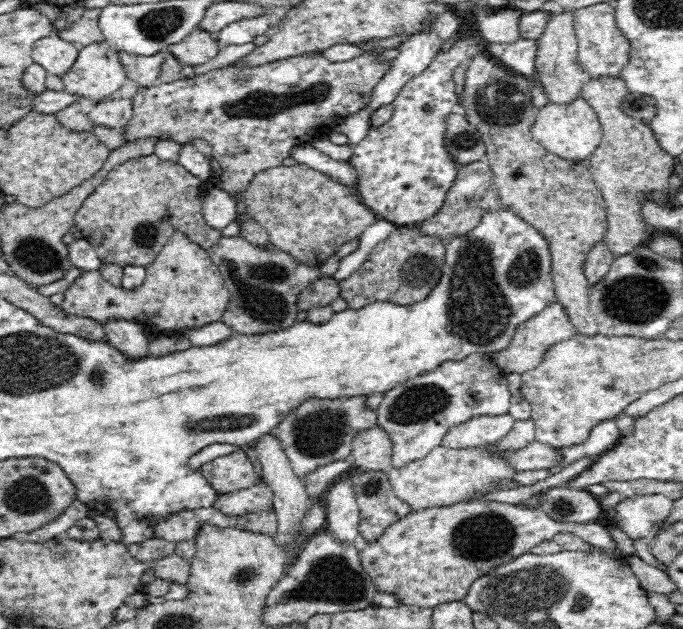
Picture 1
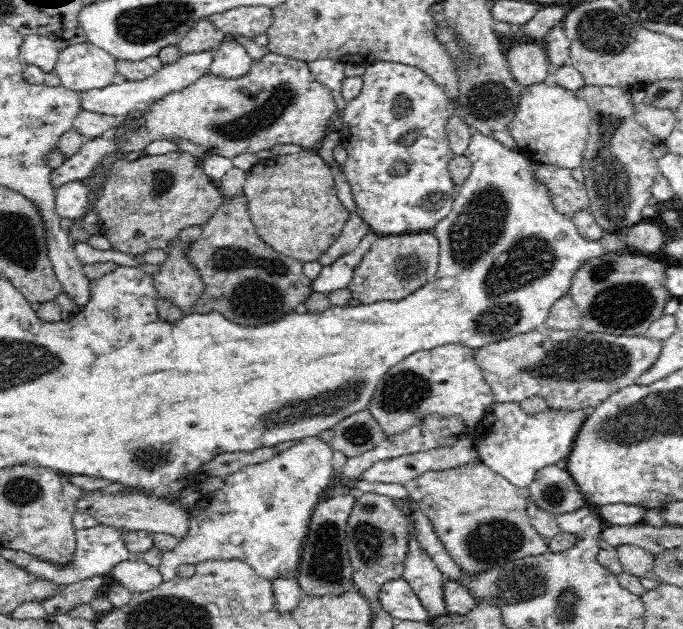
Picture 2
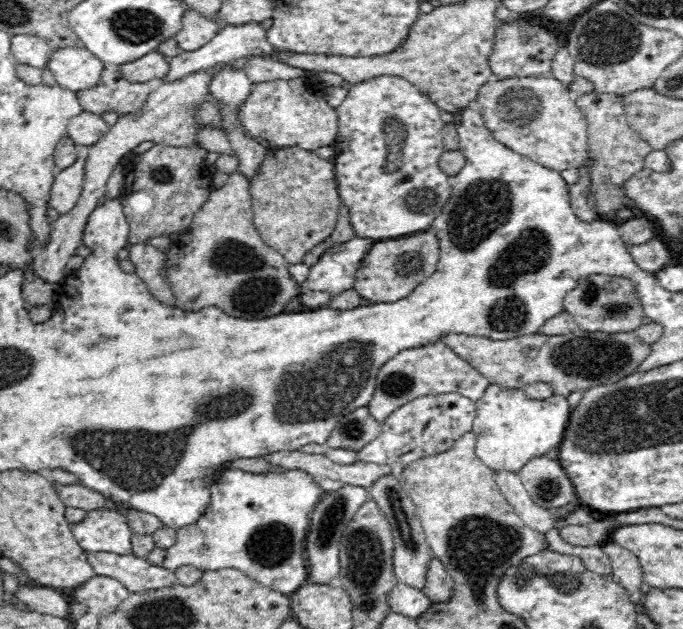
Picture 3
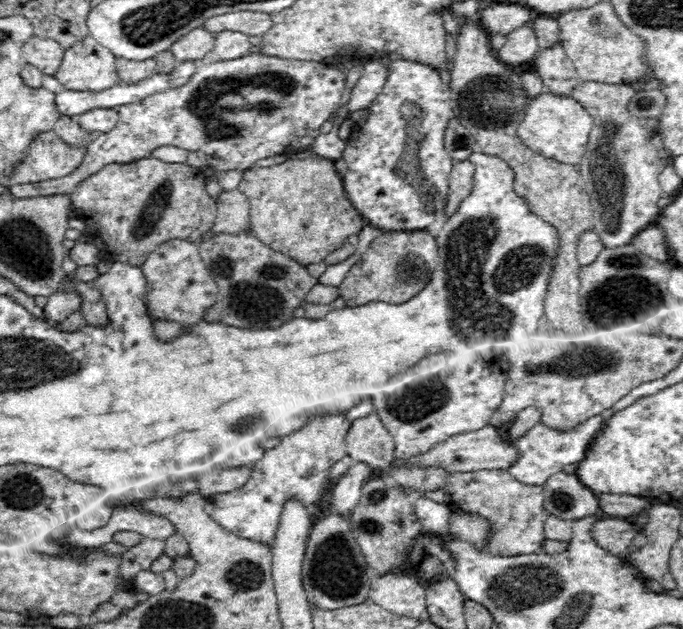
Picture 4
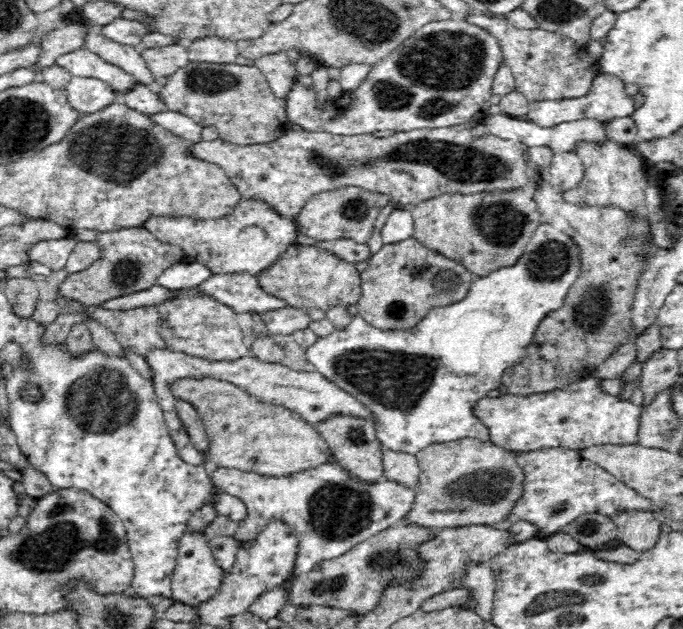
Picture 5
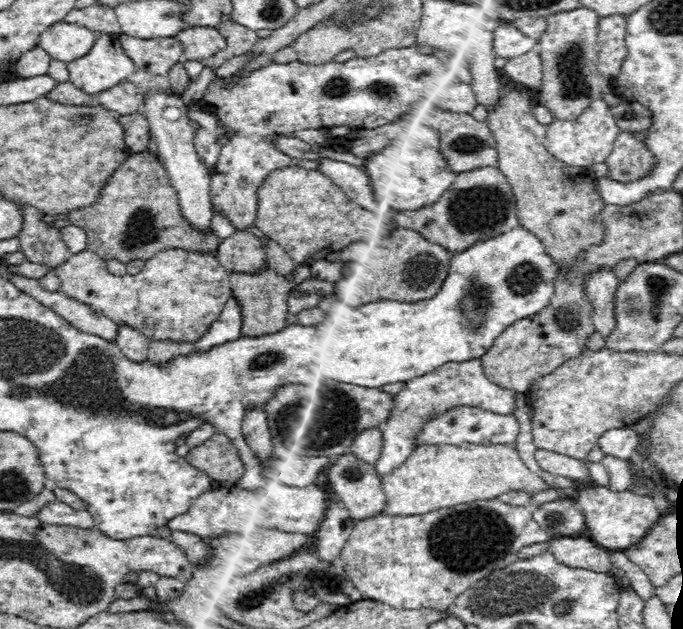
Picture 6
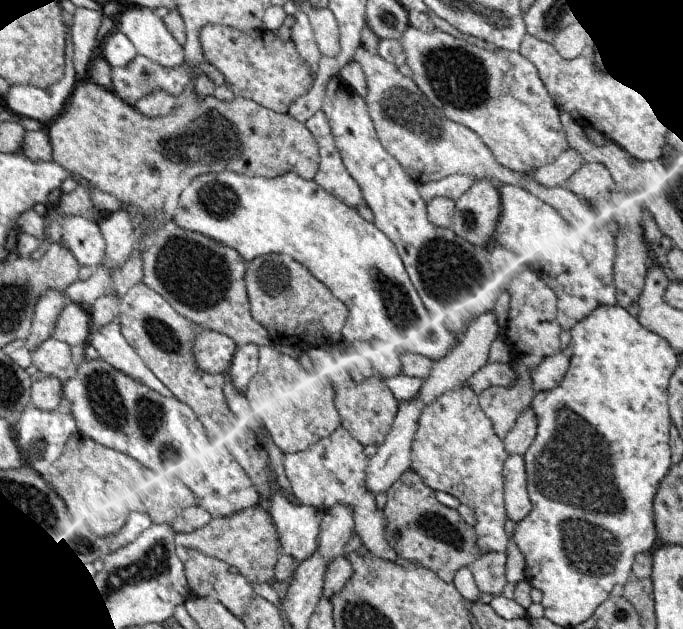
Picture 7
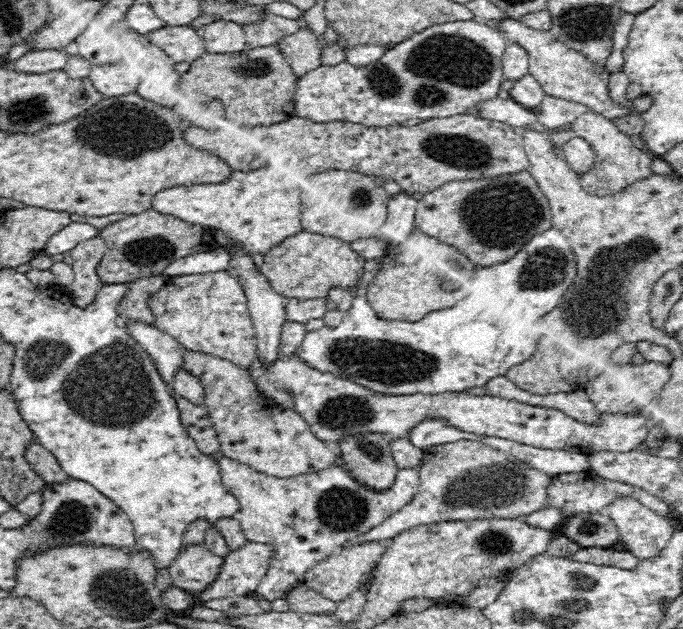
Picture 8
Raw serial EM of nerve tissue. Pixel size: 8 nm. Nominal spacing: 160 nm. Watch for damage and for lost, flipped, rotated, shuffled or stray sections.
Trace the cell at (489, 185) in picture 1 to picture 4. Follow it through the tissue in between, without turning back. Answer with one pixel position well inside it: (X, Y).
(462, 177)

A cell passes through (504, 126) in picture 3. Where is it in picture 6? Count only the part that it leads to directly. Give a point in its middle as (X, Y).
(589, 139)

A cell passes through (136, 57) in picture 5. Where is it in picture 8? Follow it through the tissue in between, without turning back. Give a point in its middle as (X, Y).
(141, 49)

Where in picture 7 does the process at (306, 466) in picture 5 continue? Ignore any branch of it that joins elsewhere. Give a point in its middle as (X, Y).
(532, 329)

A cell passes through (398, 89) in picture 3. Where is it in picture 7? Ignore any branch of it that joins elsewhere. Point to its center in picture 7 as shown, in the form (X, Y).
(212, 350)

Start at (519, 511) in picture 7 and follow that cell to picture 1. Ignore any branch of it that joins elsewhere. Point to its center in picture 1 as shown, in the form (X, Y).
(16, 290)

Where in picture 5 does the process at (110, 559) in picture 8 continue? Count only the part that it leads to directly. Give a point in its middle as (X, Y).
(123, 621)

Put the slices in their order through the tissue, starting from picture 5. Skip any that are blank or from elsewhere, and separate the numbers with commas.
5, 8, 7, 6, 1, 4, 2, 3

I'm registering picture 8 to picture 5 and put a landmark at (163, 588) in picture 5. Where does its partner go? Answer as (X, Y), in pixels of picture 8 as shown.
(168, 577)

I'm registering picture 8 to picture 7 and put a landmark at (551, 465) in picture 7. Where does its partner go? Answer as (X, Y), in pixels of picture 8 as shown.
(129, 371)

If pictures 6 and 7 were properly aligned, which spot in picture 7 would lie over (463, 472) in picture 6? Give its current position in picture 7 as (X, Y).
(406, 126)

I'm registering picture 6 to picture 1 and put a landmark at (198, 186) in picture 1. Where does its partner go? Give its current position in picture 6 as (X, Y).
(197, 178)

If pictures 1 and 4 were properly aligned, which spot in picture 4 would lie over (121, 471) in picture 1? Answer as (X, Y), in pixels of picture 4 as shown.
(117, 473)

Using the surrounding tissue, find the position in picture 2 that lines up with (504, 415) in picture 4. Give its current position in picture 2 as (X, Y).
(500, 416)

